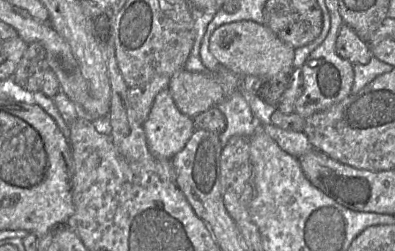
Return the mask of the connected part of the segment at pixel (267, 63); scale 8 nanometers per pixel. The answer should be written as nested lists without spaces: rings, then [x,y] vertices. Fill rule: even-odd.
[[[237,21],[219,26],[209,39],[209,50],[217,61],[234,74],[255,76],[261,80],[288,79],[294,70],[294,50],[283,43],[267,26],[253,21]]]

